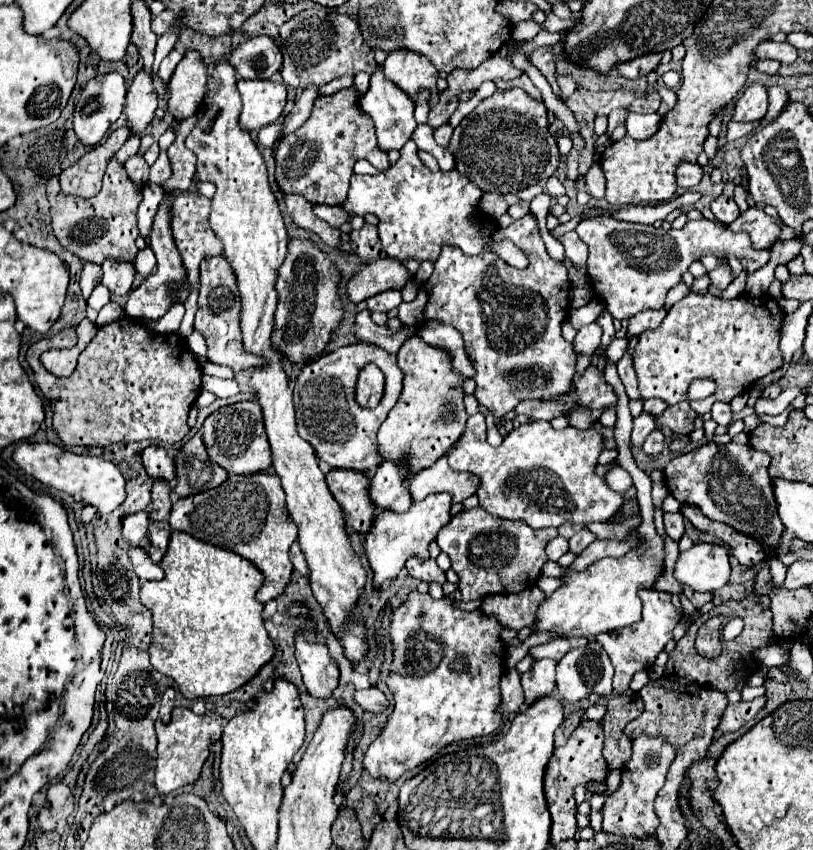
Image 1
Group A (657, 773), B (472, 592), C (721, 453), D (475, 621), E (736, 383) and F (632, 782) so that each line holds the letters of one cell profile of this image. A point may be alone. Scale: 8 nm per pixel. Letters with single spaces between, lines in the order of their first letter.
A F
B
C
D
E

